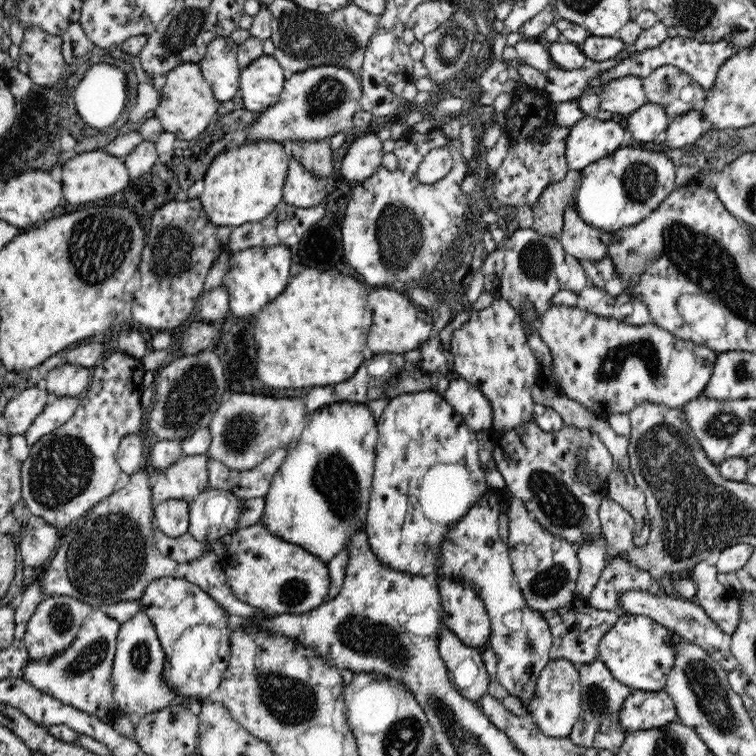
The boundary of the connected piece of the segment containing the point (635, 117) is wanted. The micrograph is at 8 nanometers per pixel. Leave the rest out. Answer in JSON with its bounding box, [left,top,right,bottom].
[627,102,671,142]

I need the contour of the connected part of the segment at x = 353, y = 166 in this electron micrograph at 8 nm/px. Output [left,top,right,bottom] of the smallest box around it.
[341,135,384,184]

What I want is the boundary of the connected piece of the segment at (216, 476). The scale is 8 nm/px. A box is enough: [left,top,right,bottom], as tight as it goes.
[206,449,286,500]

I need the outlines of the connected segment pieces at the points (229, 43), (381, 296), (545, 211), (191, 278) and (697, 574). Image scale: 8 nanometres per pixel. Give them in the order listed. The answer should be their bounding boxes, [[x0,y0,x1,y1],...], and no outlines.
[[198,36,241,106],[368,289,432,355],[533,169,581,236],[132,196,231,330],[689,561,740,634]]

